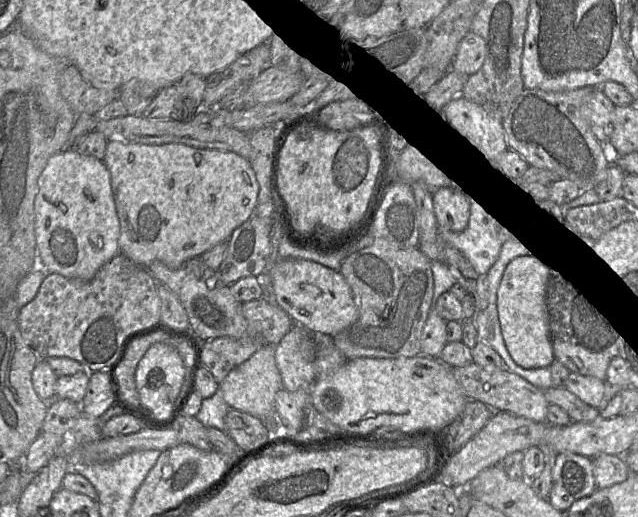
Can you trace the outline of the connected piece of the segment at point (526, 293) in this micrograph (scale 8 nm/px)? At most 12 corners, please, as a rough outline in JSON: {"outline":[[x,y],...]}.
{"outline":[[506,266],[496,308],[506,349],[525,369],[555,360],[546,268]]}

